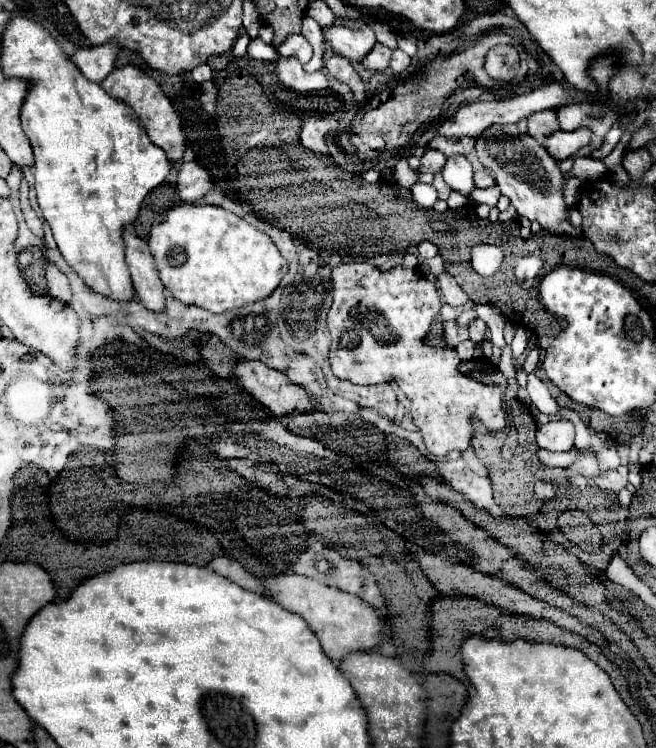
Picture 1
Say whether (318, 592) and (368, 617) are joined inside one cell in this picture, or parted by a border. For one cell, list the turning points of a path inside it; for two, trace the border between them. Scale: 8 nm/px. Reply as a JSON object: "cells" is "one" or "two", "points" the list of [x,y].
{"cells":"one","points":[[343,604]]}

